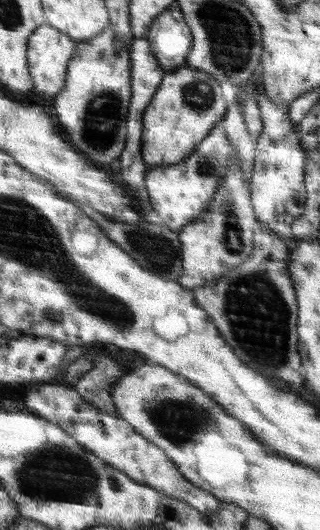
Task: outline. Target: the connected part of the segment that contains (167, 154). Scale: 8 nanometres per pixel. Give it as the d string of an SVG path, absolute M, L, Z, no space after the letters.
M187 64L167 71L143 114L142 156L146 170L184 161L216 123L224 120L228 111L229 106L215 76Z

